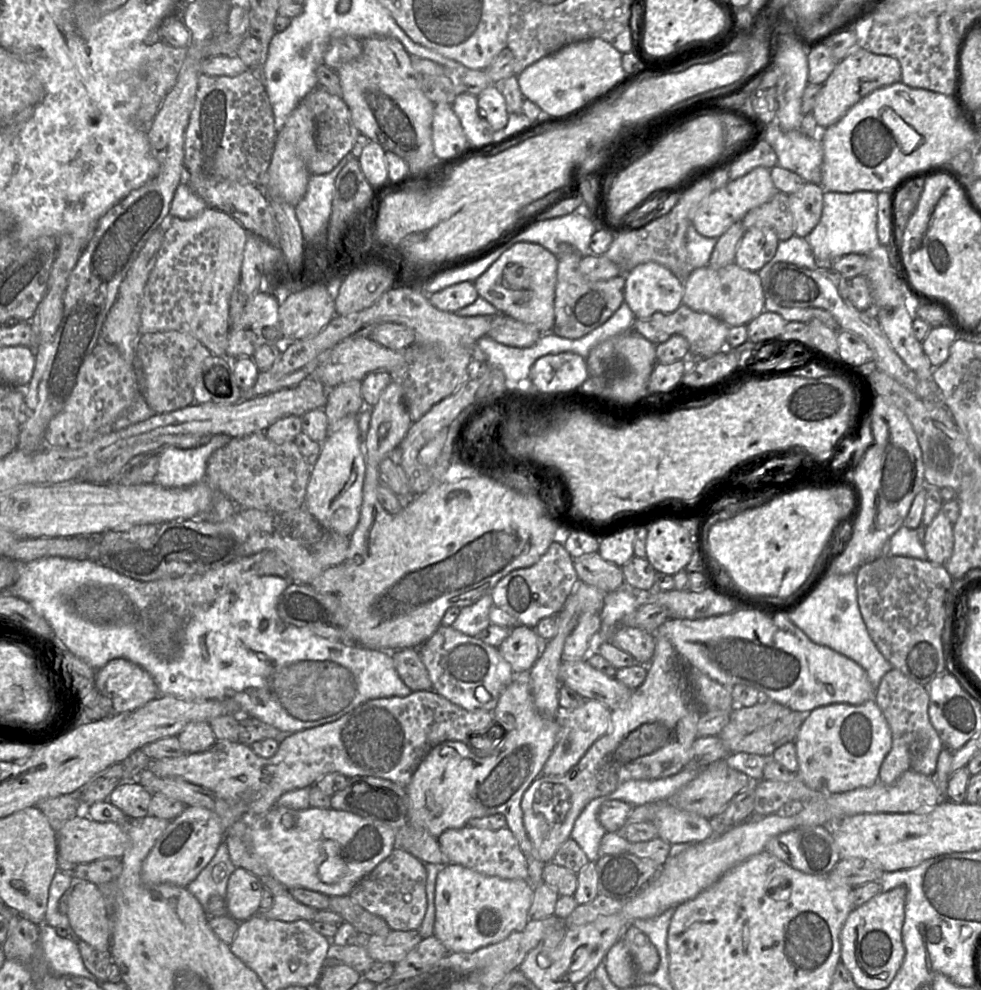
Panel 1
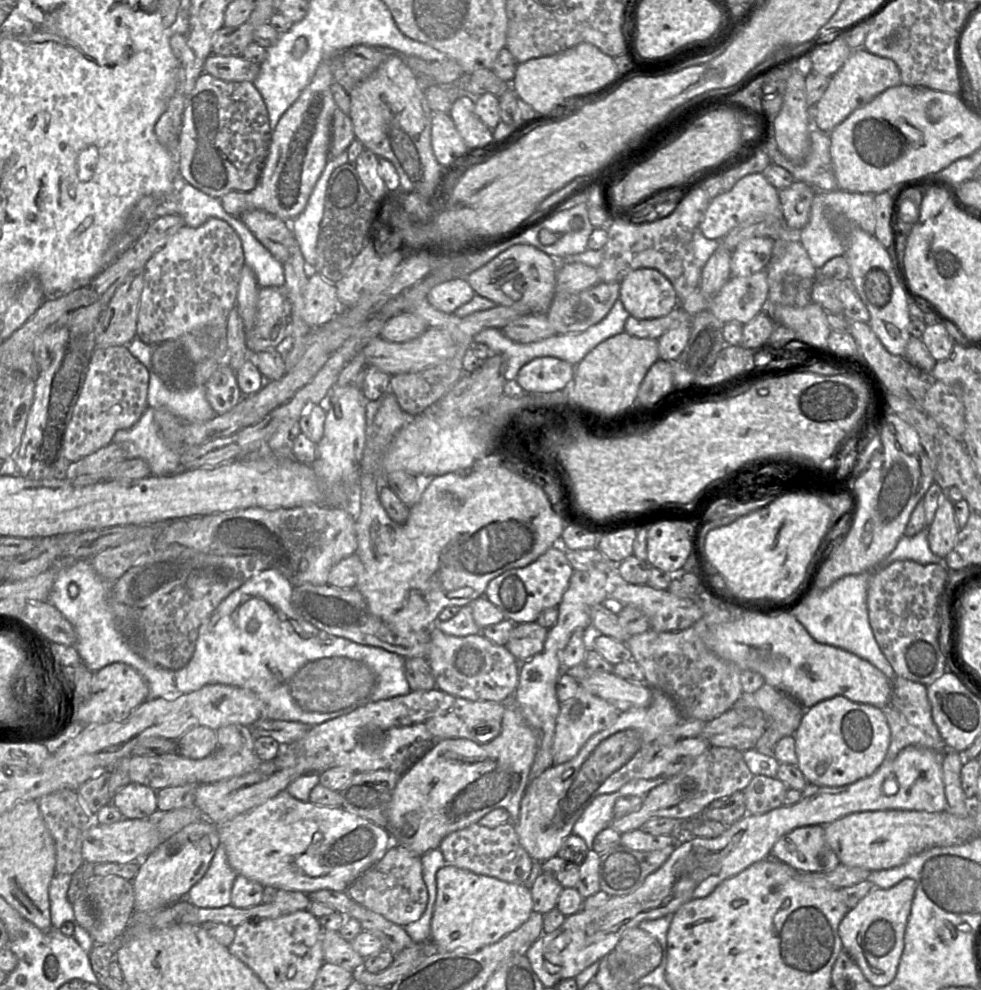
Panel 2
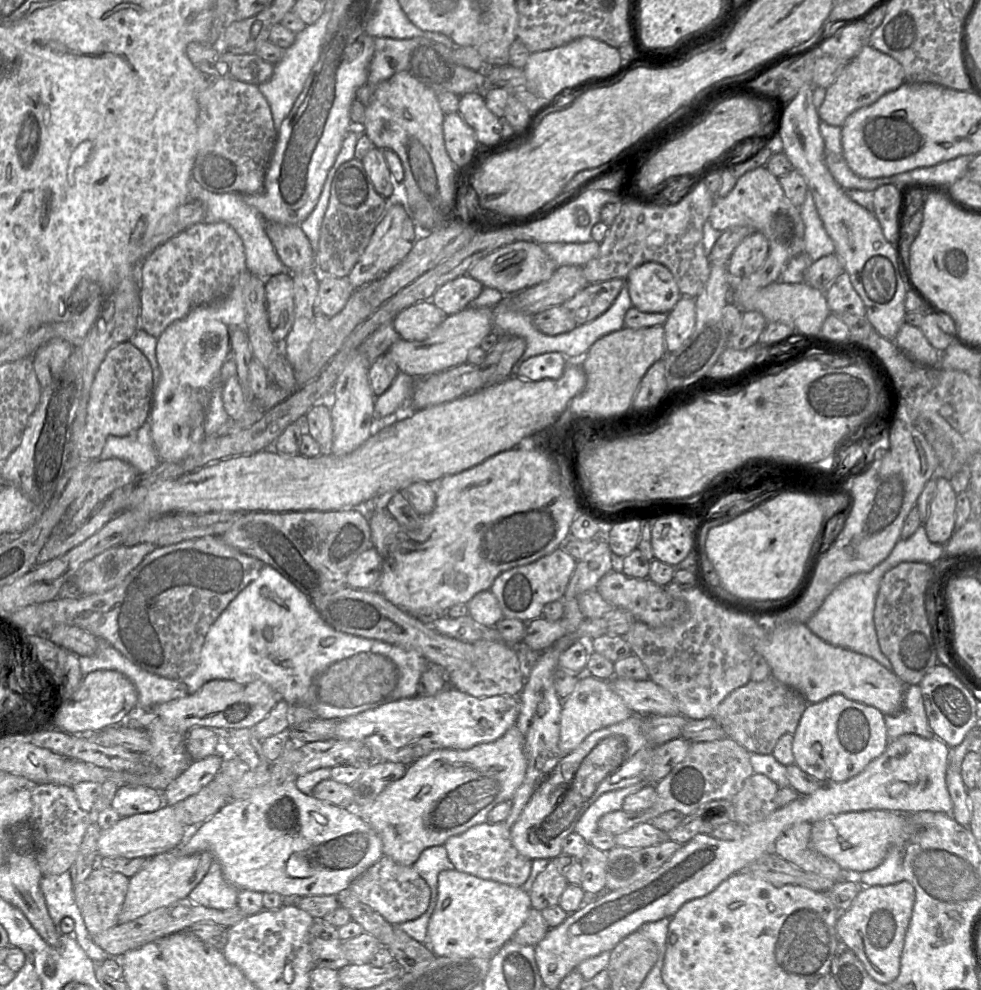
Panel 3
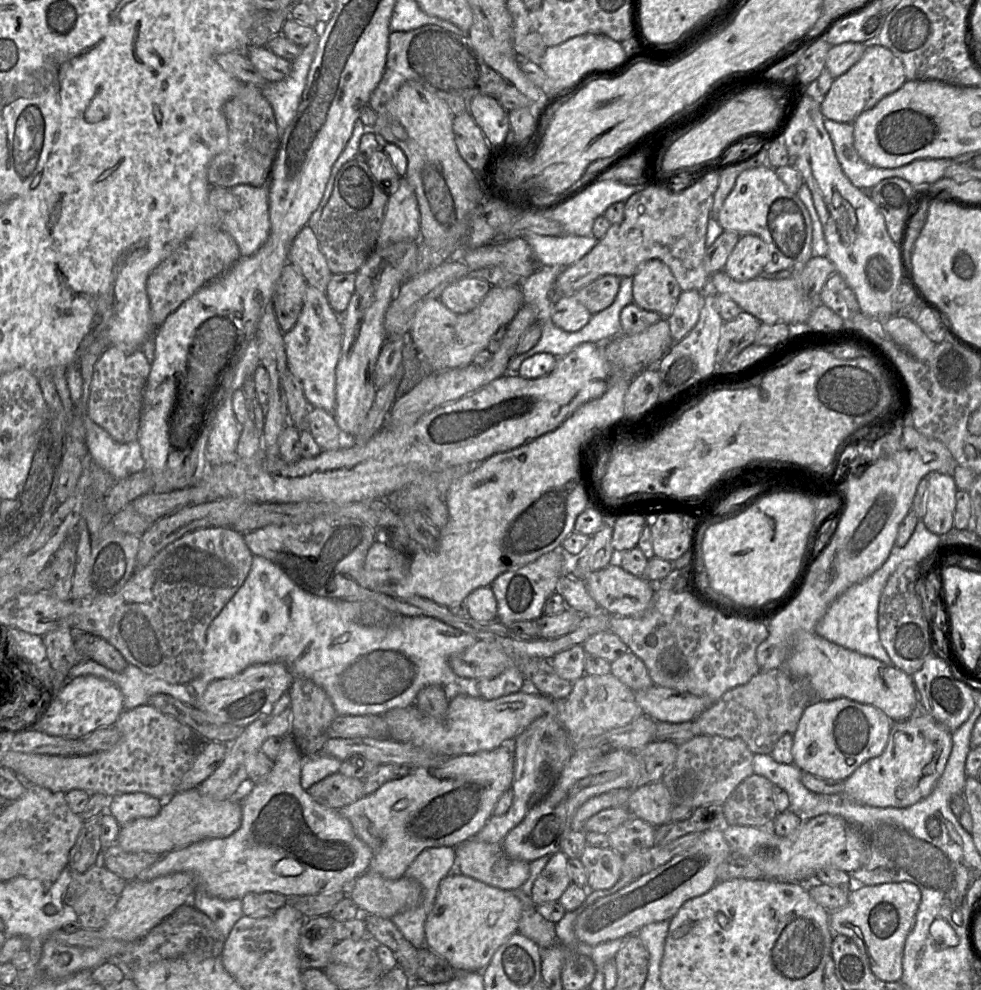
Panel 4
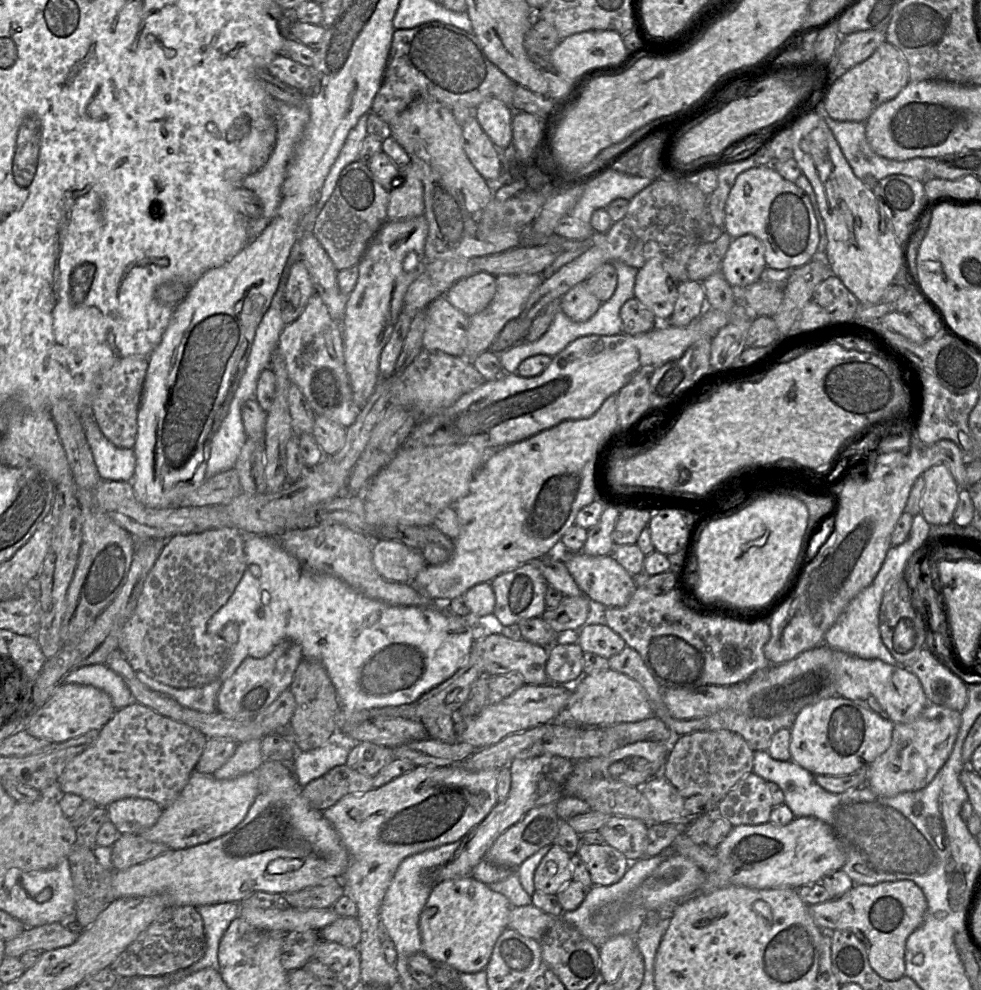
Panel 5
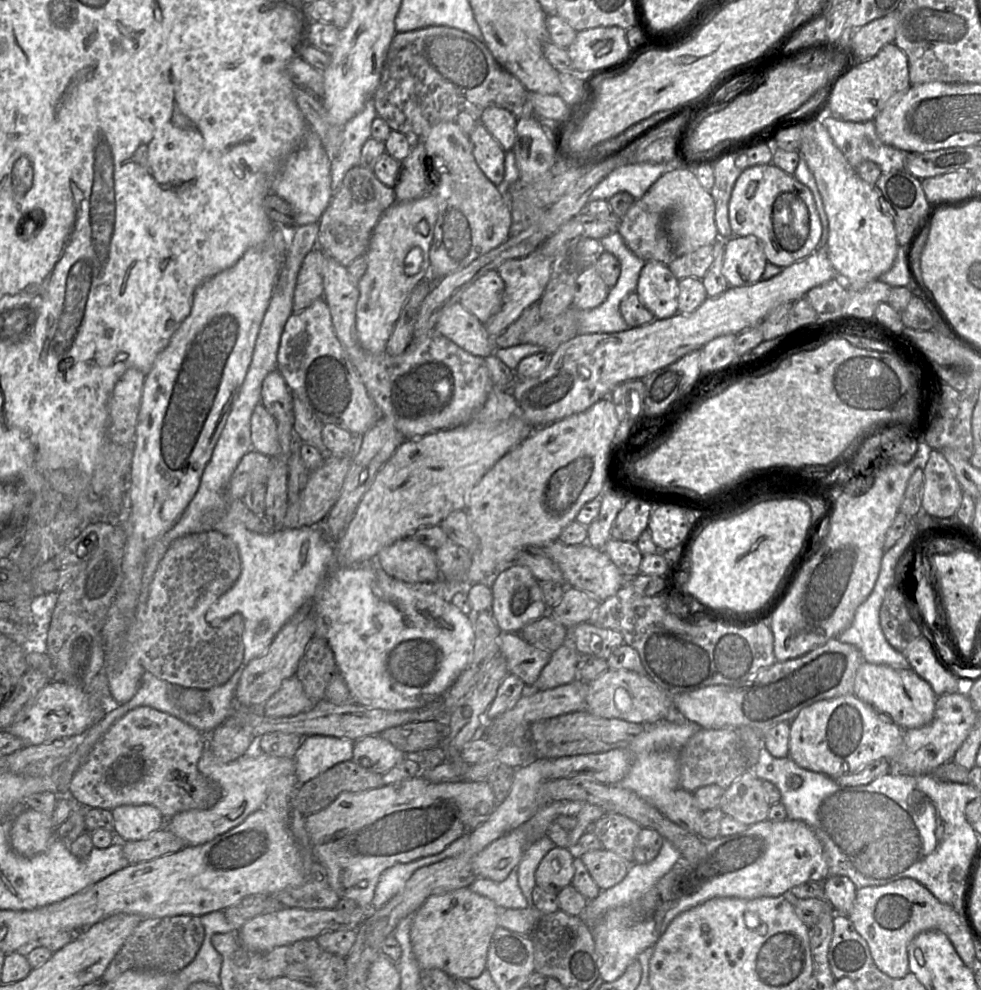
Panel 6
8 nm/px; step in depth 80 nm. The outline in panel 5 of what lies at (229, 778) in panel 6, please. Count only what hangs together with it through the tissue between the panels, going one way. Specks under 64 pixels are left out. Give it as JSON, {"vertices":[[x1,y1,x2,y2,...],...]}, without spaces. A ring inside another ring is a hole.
{"vertices":[[194,771,179,797,163,808,158,821,139,836,148,841,163,843,171,850,207,843,229,833,241,823,259,793,255,771,222,780,212,774]]}

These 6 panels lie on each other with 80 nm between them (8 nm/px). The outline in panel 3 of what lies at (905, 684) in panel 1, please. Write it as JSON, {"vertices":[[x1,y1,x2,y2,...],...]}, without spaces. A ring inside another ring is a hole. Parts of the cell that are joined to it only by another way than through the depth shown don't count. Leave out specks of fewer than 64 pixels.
{"vertices":[[917,684,906,685,901,709,896,714,885,715,884,718,887,729,888,744,891,740,894,740,904,734,915,734,925,739,934,737,934,734,928,723,921,688]]}

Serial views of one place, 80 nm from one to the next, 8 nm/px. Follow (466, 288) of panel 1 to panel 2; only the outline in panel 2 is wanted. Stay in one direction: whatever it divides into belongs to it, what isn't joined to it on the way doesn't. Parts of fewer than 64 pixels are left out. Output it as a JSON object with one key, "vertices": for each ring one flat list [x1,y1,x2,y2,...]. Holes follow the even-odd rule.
{"vertices":[[456,278,433,287,426,299,437,310,454,313,457,308,469,302,474,295,475,292,466,279]]}

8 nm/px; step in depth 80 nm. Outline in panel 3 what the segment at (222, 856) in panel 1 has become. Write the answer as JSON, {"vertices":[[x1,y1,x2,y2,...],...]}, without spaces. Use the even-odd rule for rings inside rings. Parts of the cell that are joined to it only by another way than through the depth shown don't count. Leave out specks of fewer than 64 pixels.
{"vertices":[[212,861,202,880,188,894,194,904,227,910,237,907,238,888,229,883,218,861]]}

